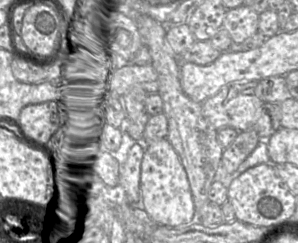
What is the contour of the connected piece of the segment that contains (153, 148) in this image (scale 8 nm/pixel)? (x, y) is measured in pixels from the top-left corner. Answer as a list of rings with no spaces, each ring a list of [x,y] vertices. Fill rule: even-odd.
[[[166,138],[143,141],[140,170],[140,206],[158,225],[179,227],[195,220],[195,206],[188,178],[180,158]]]

